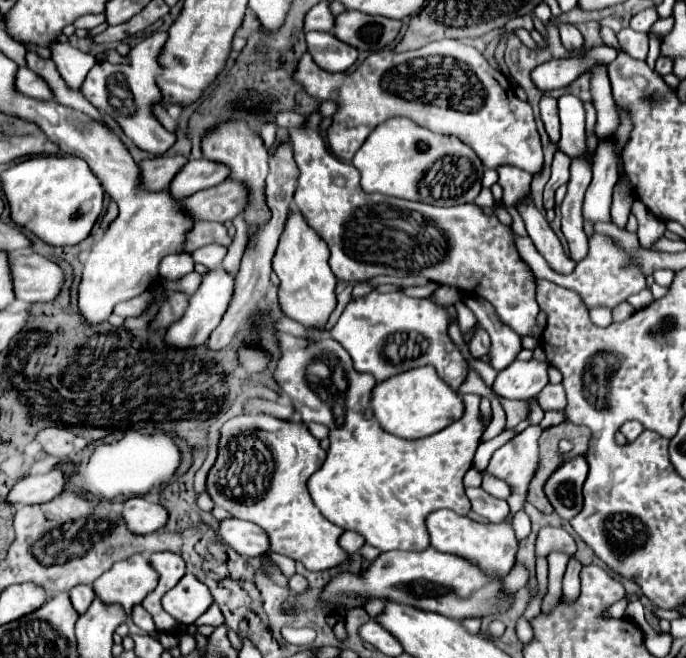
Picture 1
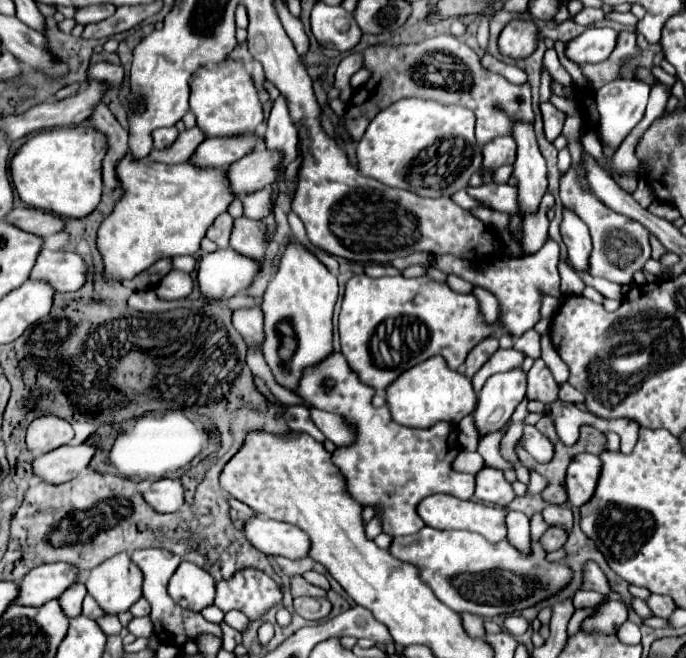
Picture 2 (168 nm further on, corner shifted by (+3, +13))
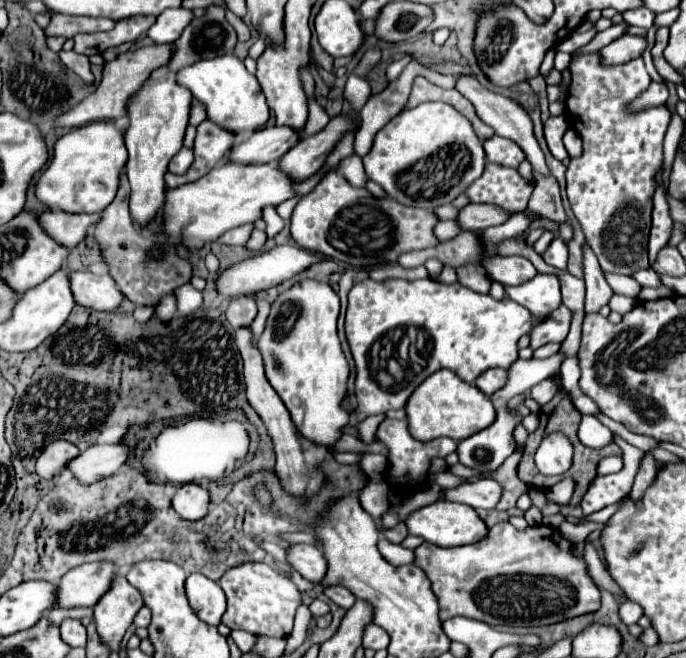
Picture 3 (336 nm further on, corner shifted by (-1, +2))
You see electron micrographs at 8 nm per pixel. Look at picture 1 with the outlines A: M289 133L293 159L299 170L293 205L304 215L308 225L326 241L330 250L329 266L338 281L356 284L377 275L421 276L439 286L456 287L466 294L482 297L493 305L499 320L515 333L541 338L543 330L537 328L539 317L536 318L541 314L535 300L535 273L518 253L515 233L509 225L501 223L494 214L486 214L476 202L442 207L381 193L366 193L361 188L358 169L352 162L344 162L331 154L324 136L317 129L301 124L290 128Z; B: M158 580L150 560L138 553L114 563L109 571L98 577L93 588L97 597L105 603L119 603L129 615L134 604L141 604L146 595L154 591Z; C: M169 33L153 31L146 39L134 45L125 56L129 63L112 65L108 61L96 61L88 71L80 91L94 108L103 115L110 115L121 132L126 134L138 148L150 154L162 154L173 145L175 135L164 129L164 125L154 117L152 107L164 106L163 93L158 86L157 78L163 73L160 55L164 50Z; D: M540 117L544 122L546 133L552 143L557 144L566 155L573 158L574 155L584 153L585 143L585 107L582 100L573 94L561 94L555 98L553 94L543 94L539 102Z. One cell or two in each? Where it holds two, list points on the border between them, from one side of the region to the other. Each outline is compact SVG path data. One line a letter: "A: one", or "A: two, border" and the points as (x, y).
A: one
B: one
C: one
D: two, border (557, 98), (556, 106), (560, 131), (557, 143)

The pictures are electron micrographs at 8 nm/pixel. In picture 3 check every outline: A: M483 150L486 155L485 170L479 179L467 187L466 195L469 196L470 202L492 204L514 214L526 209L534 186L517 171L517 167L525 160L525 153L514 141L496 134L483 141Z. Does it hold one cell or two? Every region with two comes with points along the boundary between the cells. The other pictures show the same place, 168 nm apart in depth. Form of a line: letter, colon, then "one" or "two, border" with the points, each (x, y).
A: two, border (486, 162), (494, 162), (516, 170)

